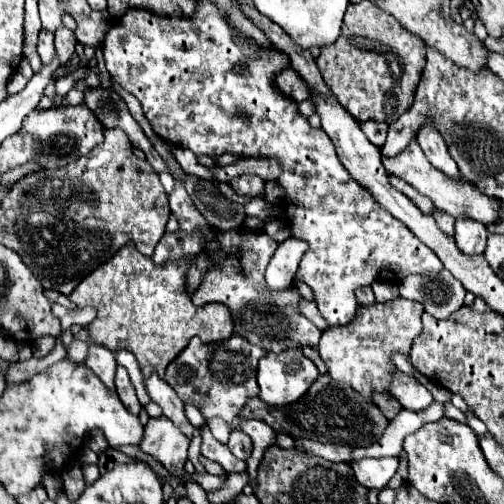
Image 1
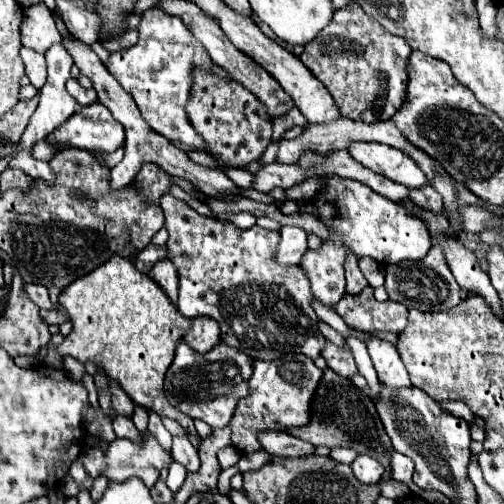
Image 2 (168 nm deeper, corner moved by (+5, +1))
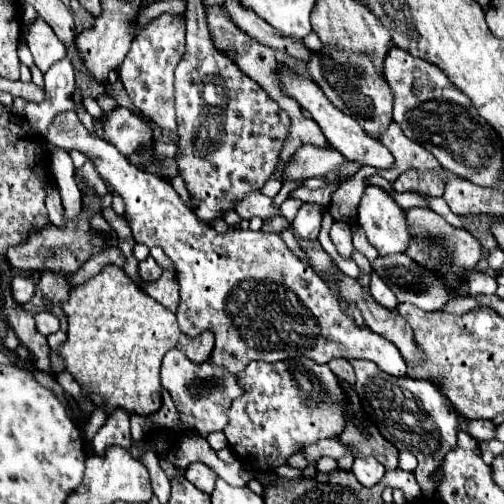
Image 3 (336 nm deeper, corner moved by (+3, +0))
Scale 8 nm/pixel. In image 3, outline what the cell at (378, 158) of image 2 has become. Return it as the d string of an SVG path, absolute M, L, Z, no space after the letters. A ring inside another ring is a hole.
M281 69L279 71L279 83L283 87L283 91L293 97L303 109L307 109L311 113L311 117L317 121L317 125L321 127L323 135L327 137L327 141L339 151L343 153L349 161L365 167L375 167L375 169L393 169L395 165L395 159L391 155L391 151L377 139L373 139L371 135L367 135L363 131L363 127L359 127L359 123L355 123L355 119L351 119L349 115L345 115L343 111L339 111L327 97L325 93L315 85L311 83L309 77L303 77L303 75L297 75L297 73L289 73L287 69Z

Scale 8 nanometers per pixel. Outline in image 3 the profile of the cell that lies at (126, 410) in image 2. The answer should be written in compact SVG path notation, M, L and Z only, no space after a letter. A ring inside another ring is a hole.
M115 409L105 425L95 433L95 437L89 441L91 449L99 455L111 445L131 447L131 433L129 433L129 413L125 409Z

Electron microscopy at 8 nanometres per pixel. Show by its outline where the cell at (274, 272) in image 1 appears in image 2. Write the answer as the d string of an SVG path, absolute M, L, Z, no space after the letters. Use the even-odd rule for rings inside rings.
M283 226L281 242L277 250L277 262L279 264L299 264L305 250L307 250L307 232L297 226Z

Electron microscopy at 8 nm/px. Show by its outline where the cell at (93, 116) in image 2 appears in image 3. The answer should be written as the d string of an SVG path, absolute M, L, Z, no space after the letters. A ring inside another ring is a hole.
M115 107L113 111L107 111L99 119L99 127L103 139L115 145L117 151L123 155L135 153L153 137L147 123L125 107Z

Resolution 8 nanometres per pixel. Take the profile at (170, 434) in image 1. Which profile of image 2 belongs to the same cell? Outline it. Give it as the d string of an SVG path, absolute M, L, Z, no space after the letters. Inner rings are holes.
M145 432L145 442L143 446L137 446L129 440L119 440L115 438L105 450L103 448L85 448L81 452L81 462L87 470L87 474L91 478L97 478L97 476L105 476L107 480L111 482L123 482L127 478L141 478L143 484L147 484L149 488L159 480L159 470L163 468L163 464L169 460L169 454L157 444L157 440L153 436L149 436Z

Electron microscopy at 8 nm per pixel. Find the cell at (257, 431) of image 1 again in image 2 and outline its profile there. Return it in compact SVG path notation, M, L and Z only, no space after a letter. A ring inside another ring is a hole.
M263 432L259 434L259 442L263 450L273 456L287 456L287 458L305 458L315 454L315 446L299 440L287 432Z

